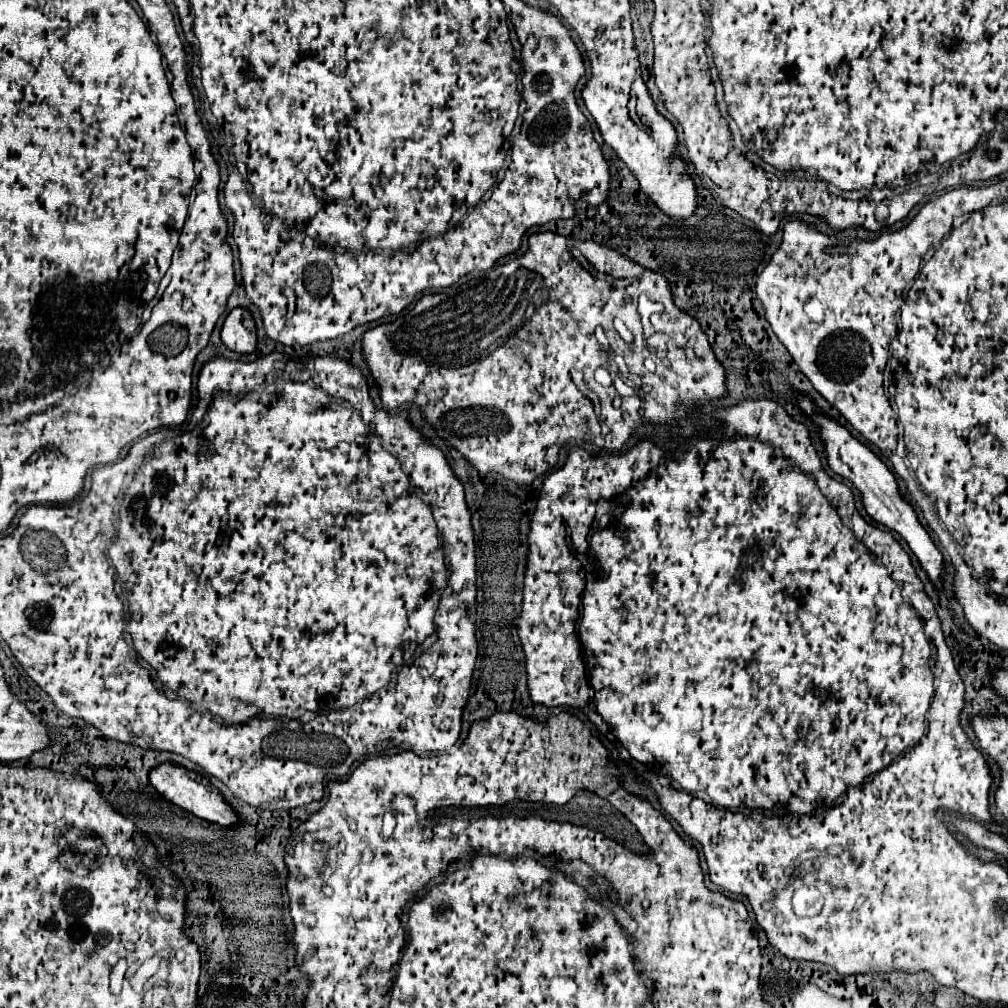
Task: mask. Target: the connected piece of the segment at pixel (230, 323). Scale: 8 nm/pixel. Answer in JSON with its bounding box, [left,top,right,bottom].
[221,307,257,351]

